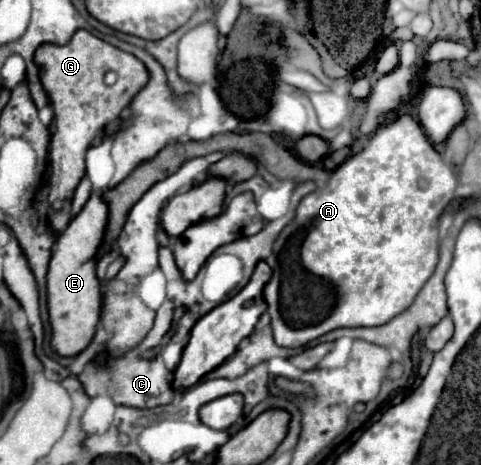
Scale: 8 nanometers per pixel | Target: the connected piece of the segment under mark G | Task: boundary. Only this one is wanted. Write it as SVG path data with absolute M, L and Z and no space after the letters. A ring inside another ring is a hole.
M78 30L64 46L42 44L34 54L34 62L40 68L40 82L54 108L52 138L48 146L48 206L52 206L56 200L72 200L76 186L84 178L88 148L102 140L104 126L116 120L134 94L148 82L148 70L138 58L96 38L88 30ZM110 70L118 74L118 80L112 86L104 82L104 74Z

